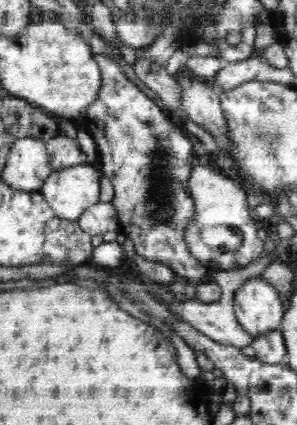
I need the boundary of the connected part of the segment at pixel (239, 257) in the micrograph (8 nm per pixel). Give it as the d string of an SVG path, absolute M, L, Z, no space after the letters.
M202 158L192 169L187 187L194 203L192 224L186 228L186 243L197 262L206 264L208 260L216 260L222 270L234 270L261 257L264 241L258 238L259 224L250 218L247 193L240 182Z

